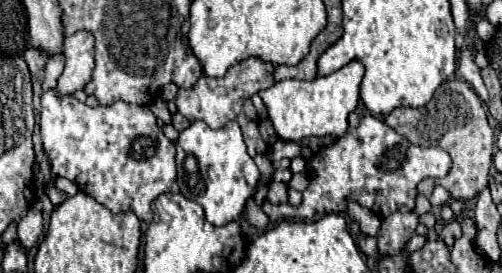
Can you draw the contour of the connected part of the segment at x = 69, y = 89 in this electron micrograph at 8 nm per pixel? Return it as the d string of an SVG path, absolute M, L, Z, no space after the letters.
M78 31L64 39L66 67L58 79L56 93L60 97L82 91L94 71L94 37L88 31Z

